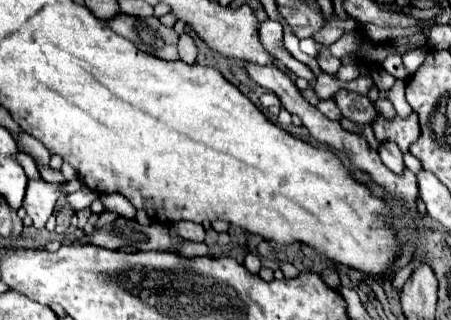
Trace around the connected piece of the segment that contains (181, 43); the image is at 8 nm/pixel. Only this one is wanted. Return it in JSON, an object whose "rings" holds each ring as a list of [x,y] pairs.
{"rings":[[[182,34],[182,36],[180,36],[180,40],[178,40],[178,54],[180,54],[180,60],[182,60],[182,62],[194,64],[198,50],[196,50],[194,40],[192,40],[188,34]]]}

